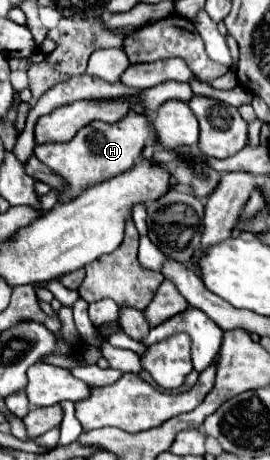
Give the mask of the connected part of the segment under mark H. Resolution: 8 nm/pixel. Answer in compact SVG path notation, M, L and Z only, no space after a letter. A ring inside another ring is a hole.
M128 110L128 114L114 124L106 124L100 120L86 124L76 132L76 136L70 142L36 146L34 156L42 164L50 166L68 184L70 194L60 194L58 202L68 202L70 198L76 198L82 190L94 184L100 184L108 178L114 178L122 172L128 172L140 158L142 148L146 146L146 140L152 136L148 122L150 122L150 116L146 112Z

